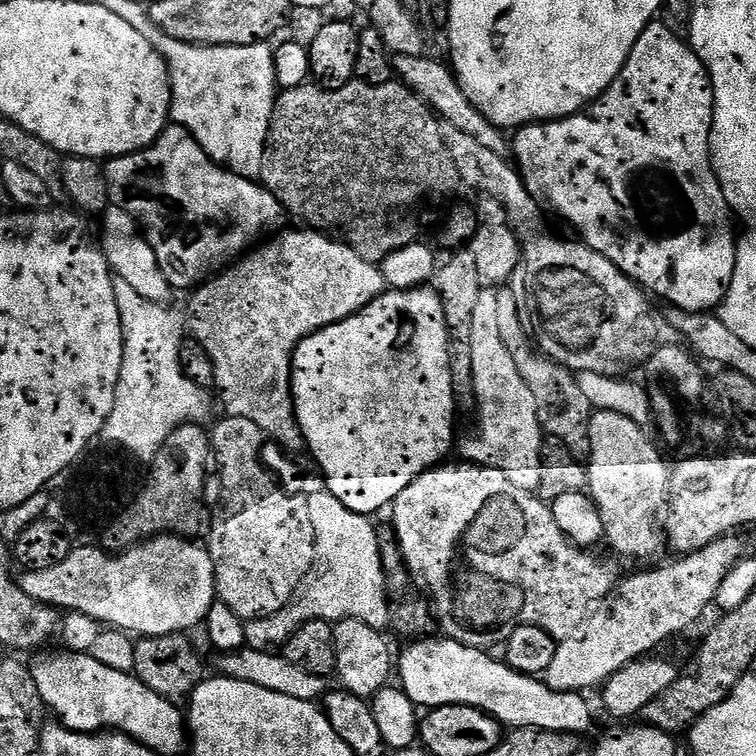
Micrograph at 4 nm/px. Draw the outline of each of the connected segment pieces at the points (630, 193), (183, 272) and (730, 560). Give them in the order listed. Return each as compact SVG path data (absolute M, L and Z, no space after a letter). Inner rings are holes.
M664 22L648 24L646 30L642 30L638 42L634 42L634 50L630 50L618 78L614 78L609 88L597 100L592 101L587 110L578 112L575 116L566 116L563 120L526 124L515 133L516 141L514 139L511 141L510 148L513 153L516 151L514 164L532 199L547 211L549 208L554 215L561 216L570 227L577 228L580 231L579 239L583 243L594 251L601 252L610 262L614 262L614 266L618 266L624 275L636 281L641 289L647 290L653 297L661 296L662 299L669 300L667 303L671 307L681 308L687 312L712 312L719 309L726 290L734 278L738 232L737 229L736 232L732 229L734 216L722 194L722 186L718 182L716 172L712 169L710 154L710 134L714 114L712 80L708 77L708 67L700 61L691 43L683 39L680 41L680 38Z
M179 126L171 127L165 127L147 148L129 152L126 156L111 157L104 168L104 185L108 187L111 207L120 208L132 217L148 237L158 258L158 266L173 289L192 290L241 259L261 238L275 233L281 227L282 209L263 184L228 171L207 156L187 130Z
M729 534L723 540L716 540L706 546L701 552L690 552L676 558L673 564L665 568L654 568L650 572L640 572L637 576L625 575L616 589L593 607L592 613L584 619L584 624L571 636L559 641L556 645L554 659L545 670L542 677L549 688L556 692L587 693L587 688L599 689L612 677L615 672L622 670L627 664L647 657L659 644L667 642L671 636L687 630L691 624L700 620L700 615L715 601L718 586L722 578L739 562L745 559L744 544L739 540L739 535Z

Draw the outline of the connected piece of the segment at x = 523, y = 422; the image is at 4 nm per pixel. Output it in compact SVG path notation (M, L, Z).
M484 290L478 298L478 306L474 309L473 325L470 333L470 350L472 351L474 401L476 400L476 416L480 421L476 424L476 433L468 436L464 441L459 441L458 452L465 461L470 464L481 464L484 468L502 470L514 486L522 490L535 493L540 487L542 465L542 453L546 443L546 433L540 427L534 394L522 382L522 374L518 374L518 366L514 366L514 358L510 358L510 350L502 343L502 337L498 331L498 298L496 292Z

